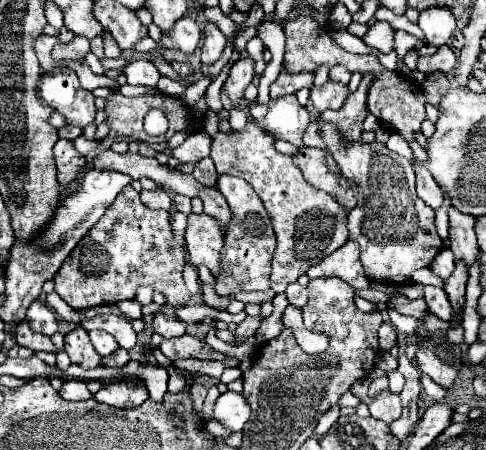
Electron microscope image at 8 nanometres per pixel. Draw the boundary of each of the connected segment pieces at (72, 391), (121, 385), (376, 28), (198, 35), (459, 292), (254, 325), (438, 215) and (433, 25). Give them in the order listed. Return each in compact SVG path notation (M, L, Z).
M65 380L63 388L59 390L59 394L65 398L65 400L89 400L93 394L87 390L85 382L83 380Z
M111 382L105 384L97 394L95 400L107 406L115 408L135 408L141 402L149 398L149 392L143 384L133 384L133 382Z
M375 22L369 32L363 36L363 42L377 50L395 50L395 38L393 30L387 22Z
M189 16L181 18L169 34L163 34L163 42L161 42L163 48L177 48L185 54L193 54L201 44L203 44L203 30Z
M463 262L455 264L455 272L445 280L445 292L455 312L465 304L465 284L467 284L467 266Z
M247 316L241 324L237 324L237 330L235 330L235 338L237 338L237 344L241 344L243 340L247 340L249 336L253 336L261 324L261 316Z
M445 192L443 194L445 200L443 206L435 212L435 226L439 236L445 240L449 236L448 209L451 206L451 202L449 196Z
M429 8L429 10L423 10L419 16L419 28L423 30L425 40L433 46L447 44L457 30L455 24L457 20L447 8Z

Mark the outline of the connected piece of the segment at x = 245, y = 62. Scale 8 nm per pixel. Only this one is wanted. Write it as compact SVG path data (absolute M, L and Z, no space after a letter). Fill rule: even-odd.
M241 58L231 66L223 90L233 106L239 106L239 102L243 100L243 92L251 84L253 76L255 76L255 66L251 58Z

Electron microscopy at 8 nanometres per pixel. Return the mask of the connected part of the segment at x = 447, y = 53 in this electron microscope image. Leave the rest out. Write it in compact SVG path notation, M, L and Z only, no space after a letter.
M447 45L437 48L437 52L433 56L423 56L417 62L417 70L423 74L431 74L431 72L443 72L449 74L457 64L457 58L453 54L453 50Z

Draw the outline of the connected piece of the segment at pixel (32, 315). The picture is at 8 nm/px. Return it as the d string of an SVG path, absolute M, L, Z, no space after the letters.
M33 302L29 306L27 318L29 318L31 330L35 330L35 332L41 332L45 336L53 336L57 332L57 314L41 302Z

